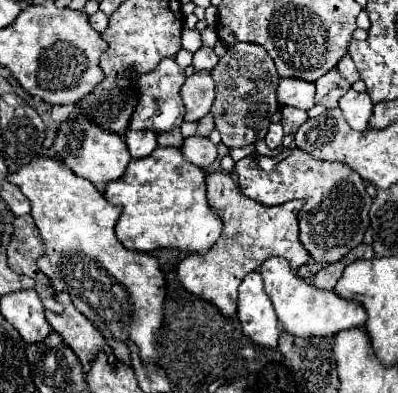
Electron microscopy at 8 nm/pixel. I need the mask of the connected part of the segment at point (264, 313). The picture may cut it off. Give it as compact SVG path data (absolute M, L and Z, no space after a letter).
M259 272L247 274L243 284L239 286L237 316L241 322L243 336L247 336L257 346L271 350L277 348L277 316L269 296L263 290L263 280Z

